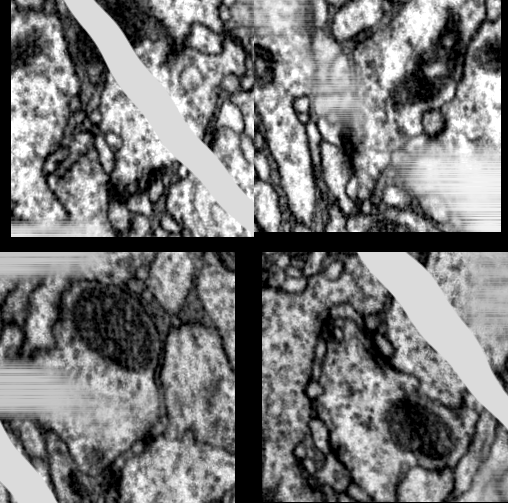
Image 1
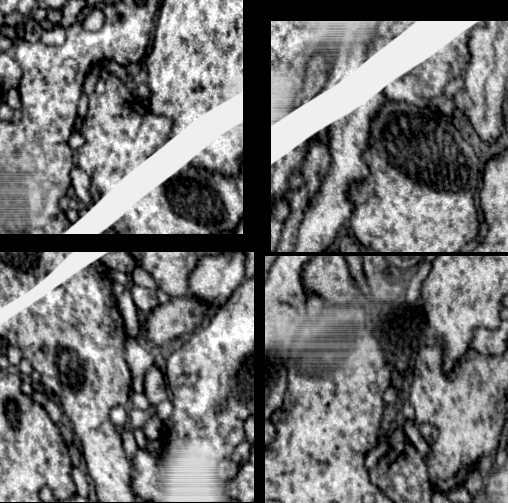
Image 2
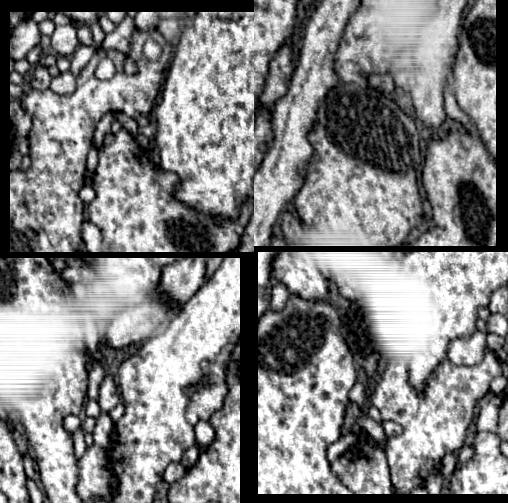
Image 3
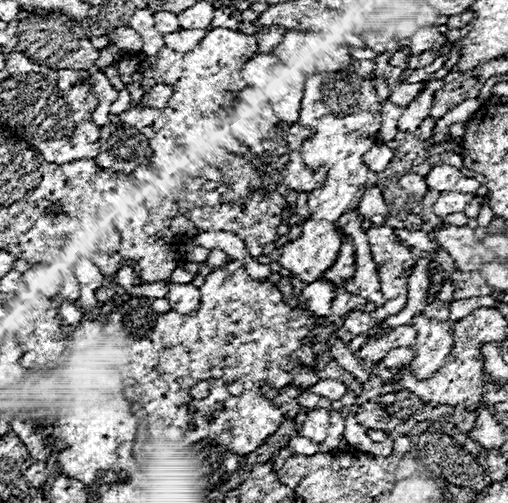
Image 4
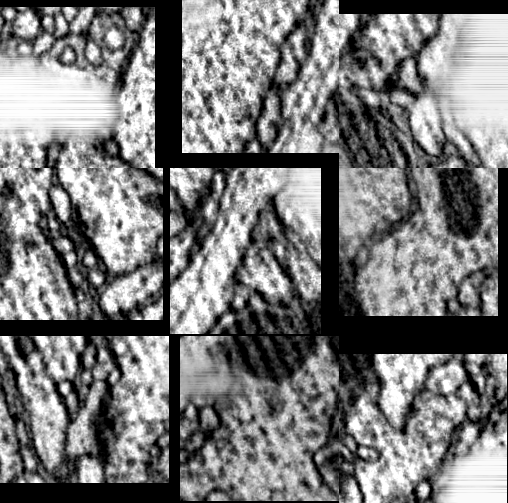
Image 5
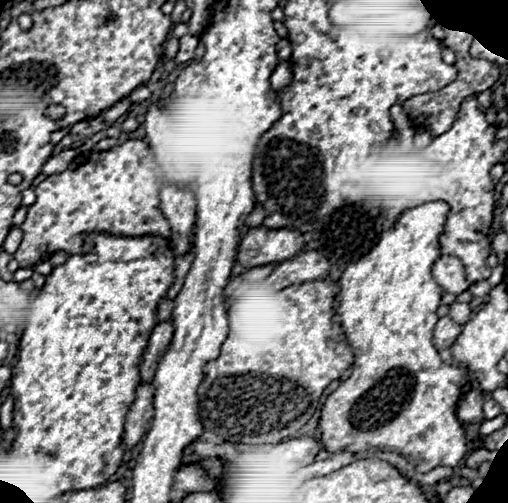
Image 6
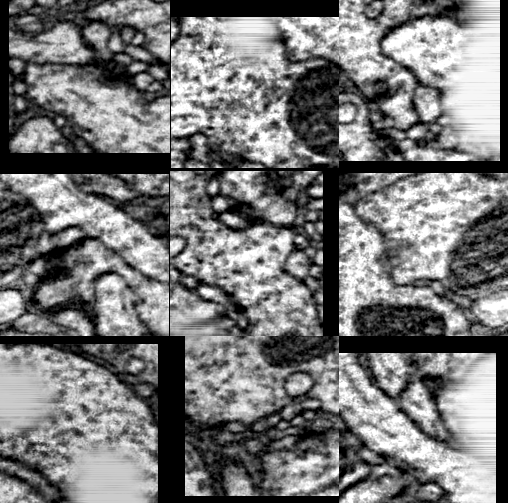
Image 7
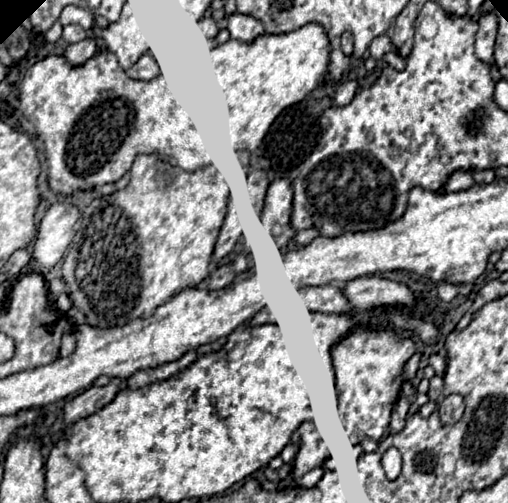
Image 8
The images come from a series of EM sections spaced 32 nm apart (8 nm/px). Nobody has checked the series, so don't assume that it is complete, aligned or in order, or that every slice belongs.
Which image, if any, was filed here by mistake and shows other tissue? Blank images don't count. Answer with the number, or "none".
4

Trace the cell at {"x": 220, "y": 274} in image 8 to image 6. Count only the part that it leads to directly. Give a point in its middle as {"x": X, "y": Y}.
{"x": 237, "y": 287}

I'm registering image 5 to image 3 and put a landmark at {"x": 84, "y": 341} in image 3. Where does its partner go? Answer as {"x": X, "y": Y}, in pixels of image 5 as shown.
{"x": 74, "y": 311}

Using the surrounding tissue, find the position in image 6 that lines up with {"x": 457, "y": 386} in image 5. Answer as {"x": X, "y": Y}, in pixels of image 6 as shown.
{"x": 461, "y": 274}

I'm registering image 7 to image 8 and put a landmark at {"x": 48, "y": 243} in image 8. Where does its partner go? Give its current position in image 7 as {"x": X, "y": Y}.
{"x": 1, "y": 308}

